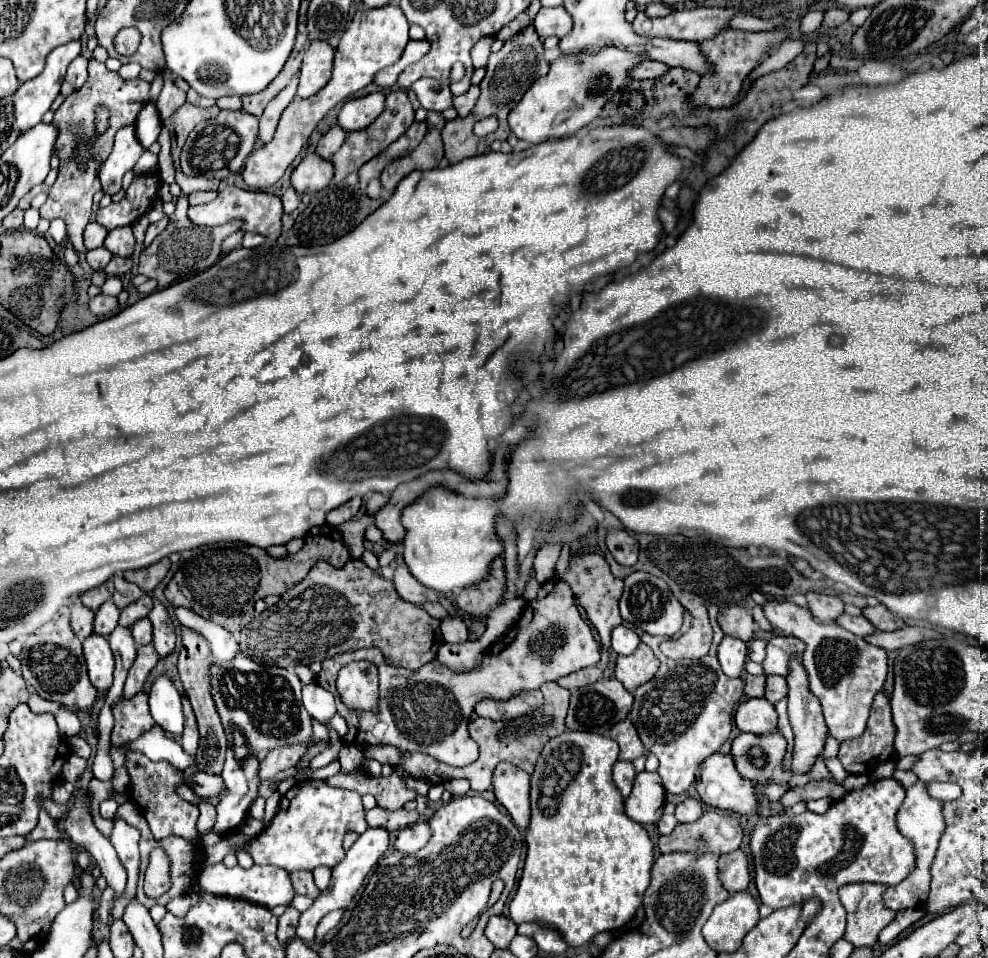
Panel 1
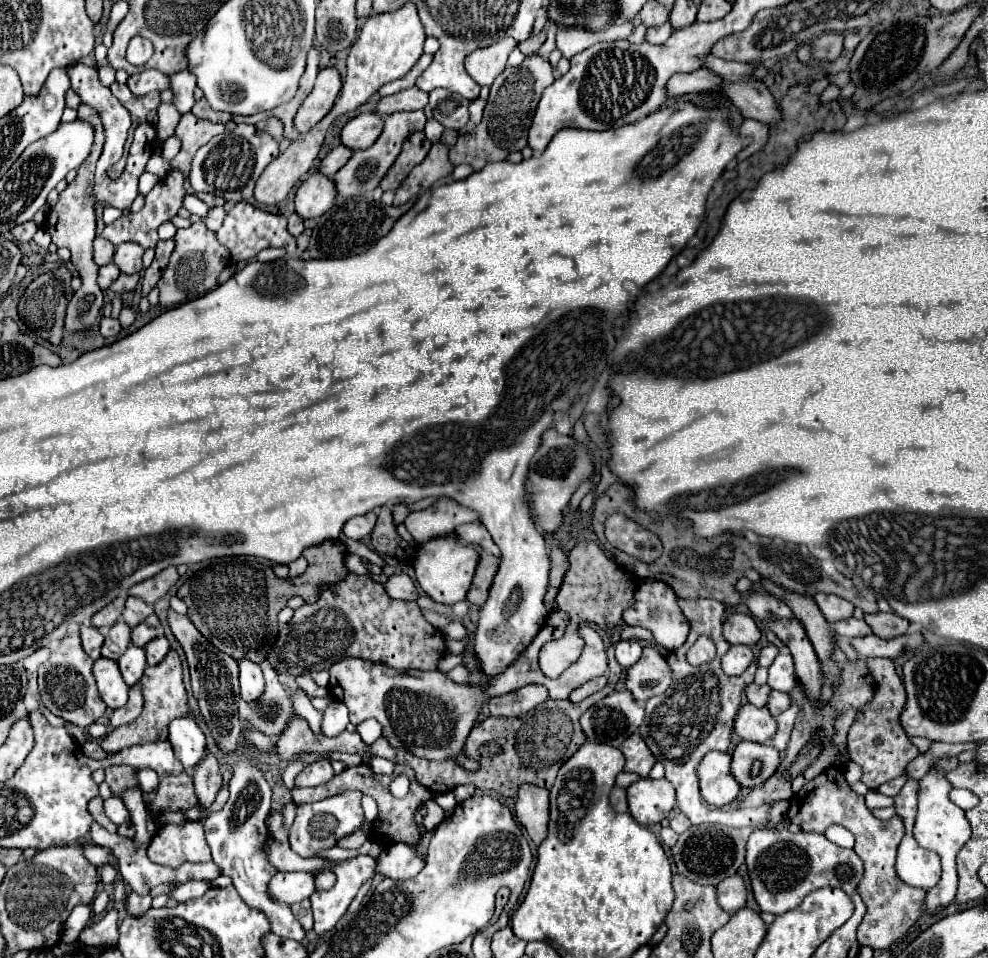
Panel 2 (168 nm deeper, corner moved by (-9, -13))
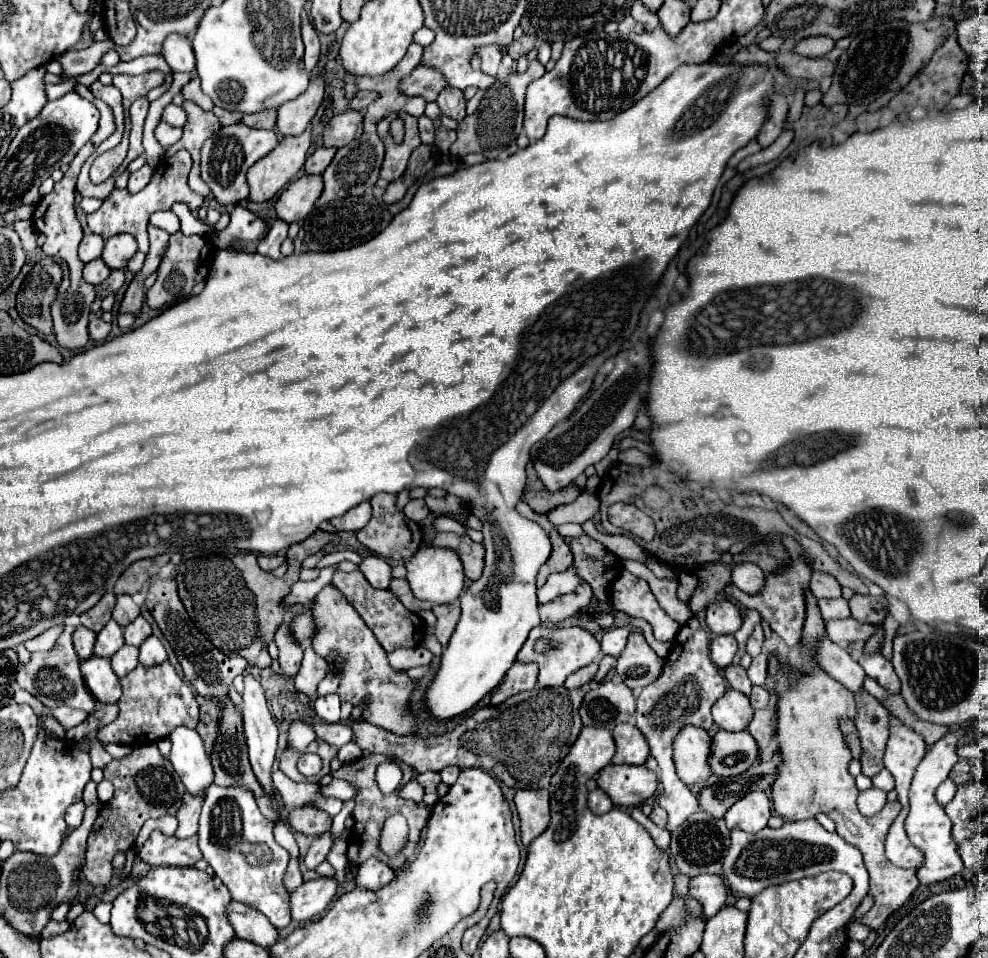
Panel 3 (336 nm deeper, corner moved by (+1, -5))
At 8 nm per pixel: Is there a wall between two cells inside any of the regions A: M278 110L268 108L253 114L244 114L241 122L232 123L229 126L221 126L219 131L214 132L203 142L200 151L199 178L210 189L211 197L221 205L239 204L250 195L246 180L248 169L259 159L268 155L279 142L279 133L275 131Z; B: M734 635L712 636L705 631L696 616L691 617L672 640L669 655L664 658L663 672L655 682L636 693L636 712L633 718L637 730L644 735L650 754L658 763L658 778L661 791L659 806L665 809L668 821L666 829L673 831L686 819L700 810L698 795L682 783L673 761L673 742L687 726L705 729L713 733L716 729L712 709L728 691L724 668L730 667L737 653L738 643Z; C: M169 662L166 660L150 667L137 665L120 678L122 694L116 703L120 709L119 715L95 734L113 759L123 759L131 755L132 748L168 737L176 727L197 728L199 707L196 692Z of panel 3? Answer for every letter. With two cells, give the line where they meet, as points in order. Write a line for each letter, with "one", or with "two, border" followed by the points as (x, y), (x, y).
A: two, border (241, 122), (257, 128), (274, 130)
B: two, border (712, 636), (709, 643), (709, 658), (716, 666), (723, 669)
C: two, border (103, 745), (114, 742), (132, 747)

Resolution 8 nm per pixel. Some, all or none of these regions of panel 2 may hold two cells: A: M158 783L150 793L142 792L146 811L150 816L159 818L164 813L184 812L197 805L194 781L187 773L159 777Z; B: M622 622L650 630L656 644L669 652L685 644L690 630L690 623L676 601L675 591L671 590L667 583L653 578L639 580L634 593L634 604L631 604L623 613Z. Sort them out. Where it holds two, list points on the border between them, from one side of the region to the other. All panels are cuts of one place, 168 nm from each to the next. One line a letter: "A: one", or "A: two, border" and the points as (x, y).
A: one
B: one

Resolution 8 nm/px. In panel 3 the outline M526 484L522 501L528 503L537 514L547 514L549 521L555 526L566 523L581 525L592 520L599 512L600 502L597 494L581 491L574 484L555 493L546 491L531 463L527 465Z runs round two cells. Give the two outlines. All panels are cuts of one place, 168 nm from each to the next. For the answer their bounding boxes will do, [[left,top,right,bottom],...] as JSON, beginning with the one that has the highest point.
[[522,463,582,514],[547,490,599,526]]

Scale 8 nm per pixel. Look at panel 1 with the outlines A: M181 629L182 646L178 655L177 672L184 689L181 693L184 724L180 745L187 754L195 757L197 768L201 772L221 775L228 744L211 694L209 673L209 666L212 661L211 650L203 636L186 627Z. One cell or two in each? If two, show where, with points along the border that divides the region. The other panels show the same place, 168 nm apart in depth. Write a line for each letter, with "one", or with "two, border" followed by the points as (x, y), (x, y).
A: two, border (184, 690), (191, 705), (198, 730), (198, 744), (196, 753), (193, 755)

